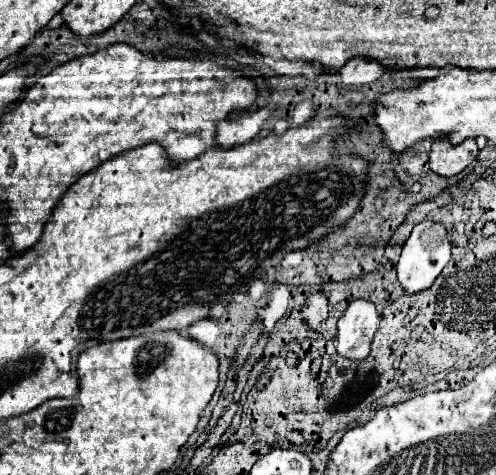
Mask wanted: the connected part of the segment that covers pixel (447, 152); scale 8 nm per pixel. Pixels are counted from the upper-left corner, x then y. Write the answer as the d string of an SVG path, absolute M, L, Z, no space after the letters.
M442 138L442 140L432 142L430 168L438 176L456 176L476 158L478 158L476 140L464 140L462 144L452 146L446 138Z

